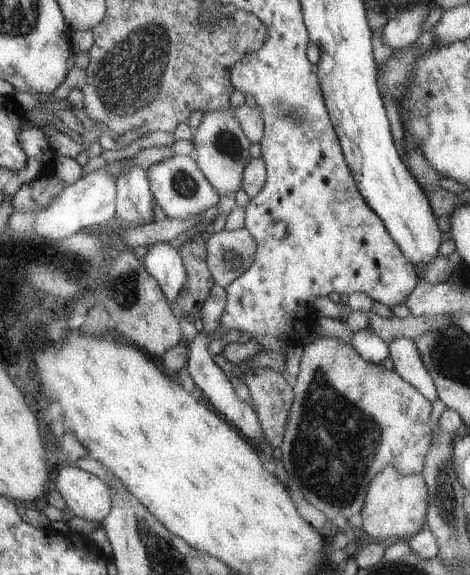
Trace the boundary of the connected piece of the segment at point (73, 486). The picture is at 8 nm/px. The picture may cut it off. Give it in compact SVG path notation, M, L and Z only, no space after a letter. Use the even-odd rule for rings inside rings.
M70 465L54 474L54 488L76 516L101 523L110 514L110 492L98 476Z

